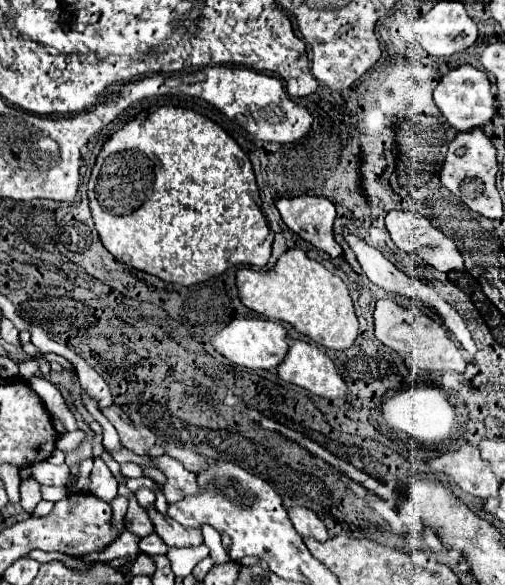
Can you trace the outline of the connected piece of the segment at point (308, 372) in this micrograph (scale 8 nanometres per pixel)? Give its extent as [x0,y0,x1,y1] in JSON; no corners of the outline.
[277,341,347,399]

